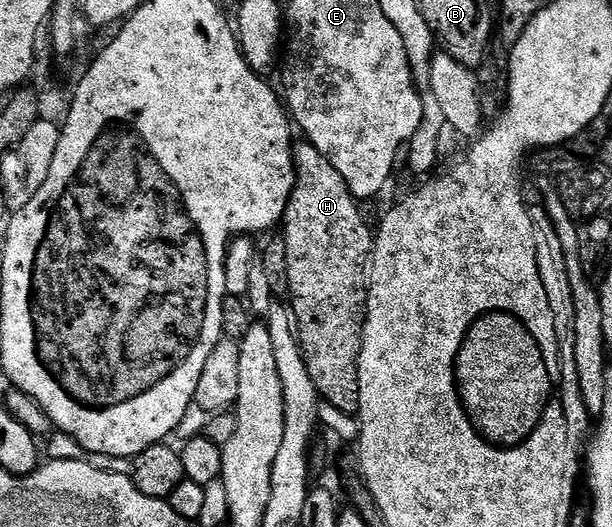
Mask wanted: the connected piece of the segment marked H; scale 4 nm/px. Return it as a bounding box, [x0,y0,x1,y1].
[282,142,368,416]

